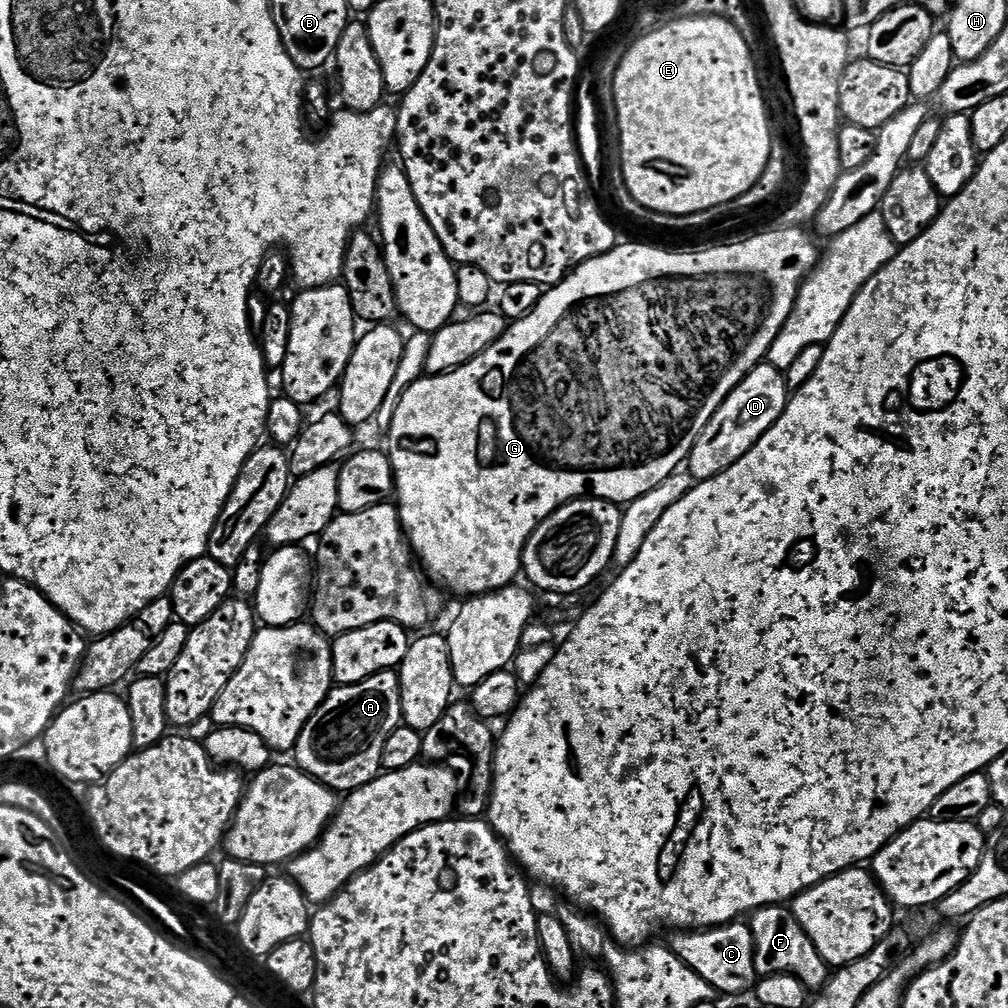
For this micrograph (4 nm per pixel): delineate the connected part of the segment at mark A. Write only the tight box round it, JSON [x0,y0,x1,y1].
[294,671,401,794]

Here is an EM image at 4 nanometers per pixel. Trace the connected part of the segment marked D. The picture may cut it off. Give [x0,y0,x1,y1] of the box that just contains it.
[686,362,790,482]

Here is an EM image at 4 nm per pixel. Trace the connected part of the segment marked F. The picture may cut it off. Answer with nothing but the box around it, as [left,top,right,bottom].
[750,904,830,990]

